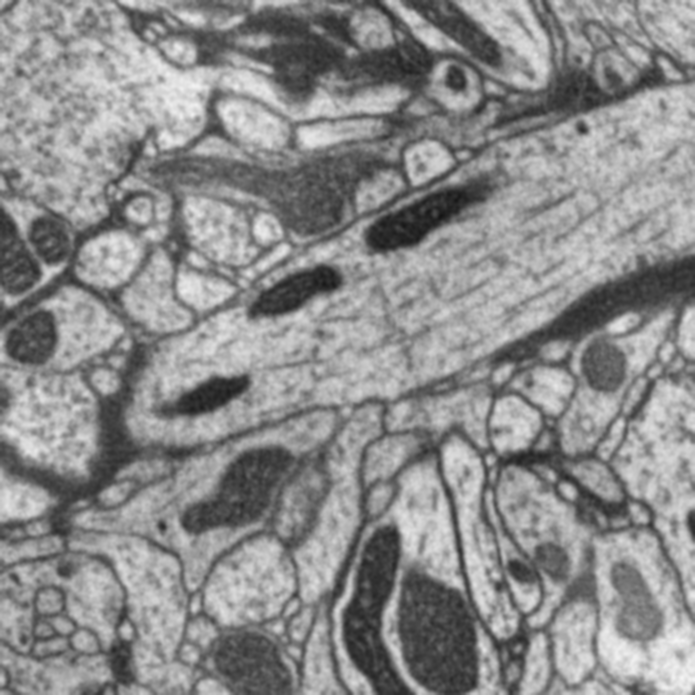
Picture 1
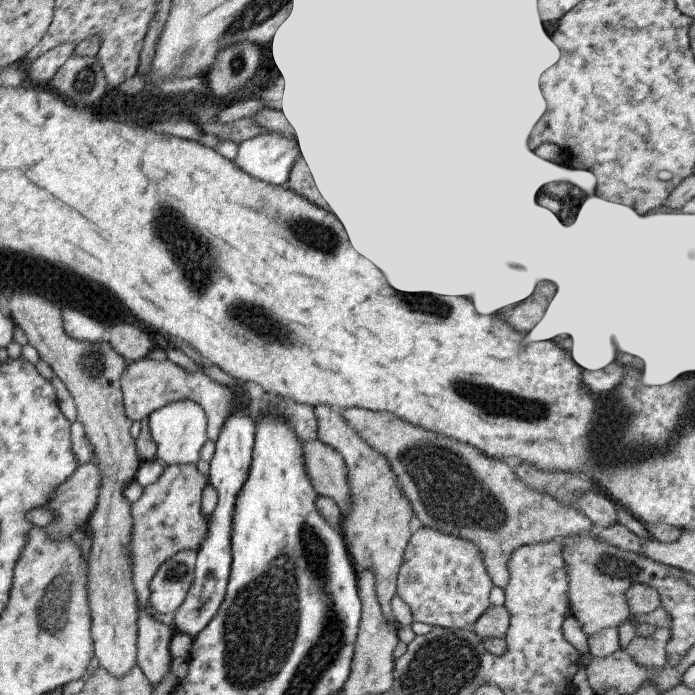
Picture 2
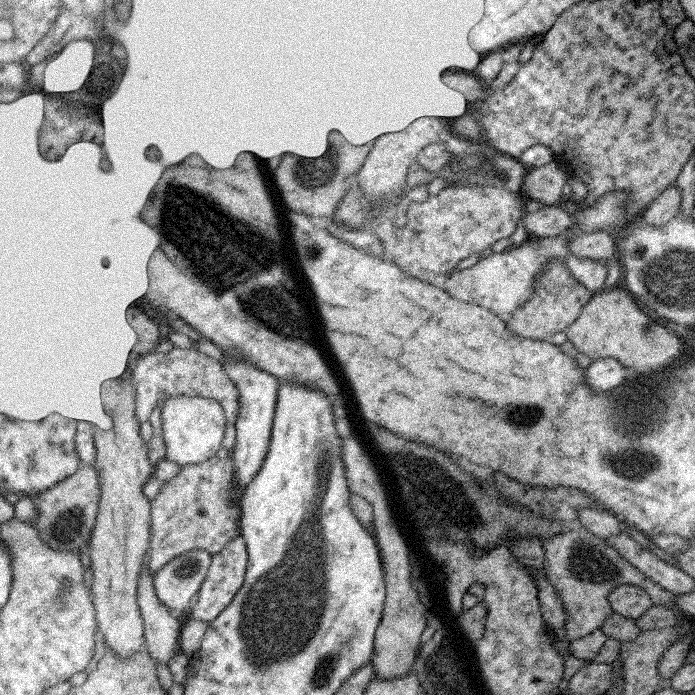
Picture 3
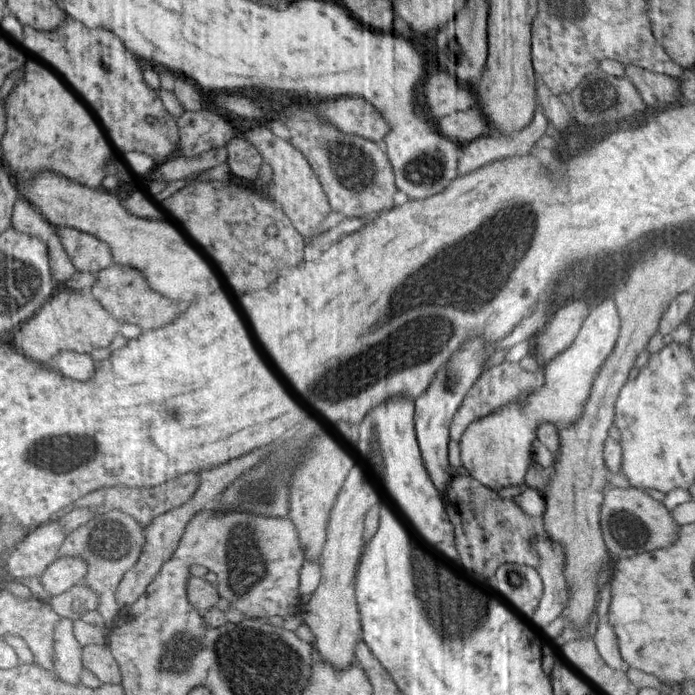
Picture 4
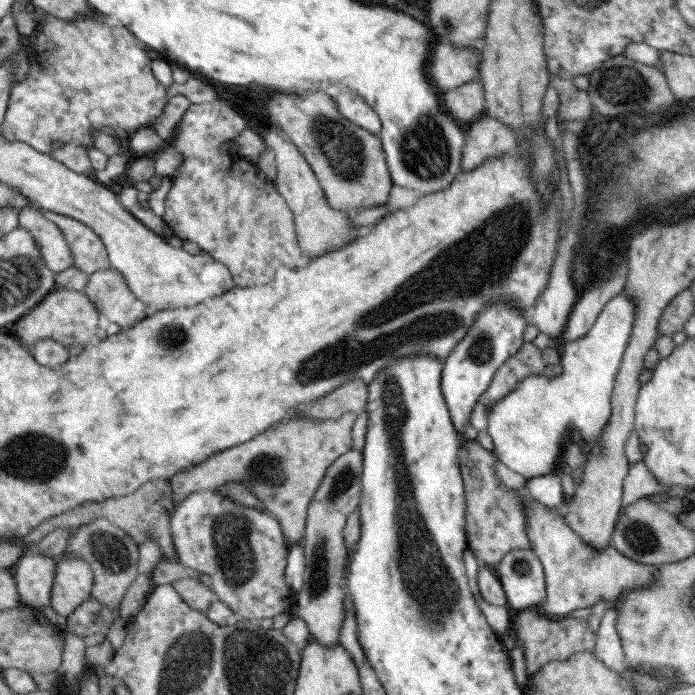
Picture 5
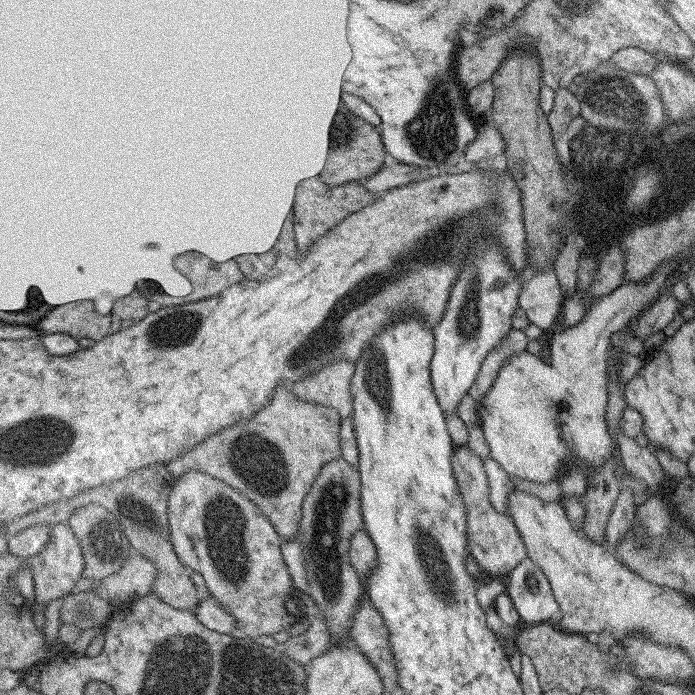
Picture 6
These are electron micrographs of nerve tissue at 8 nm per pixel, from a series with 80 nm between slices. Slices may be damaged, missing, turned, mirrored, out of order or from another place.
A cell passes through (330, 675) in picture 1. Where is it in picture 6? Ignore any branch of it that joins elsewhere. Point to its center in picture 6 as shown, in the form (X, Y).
(331, 513)

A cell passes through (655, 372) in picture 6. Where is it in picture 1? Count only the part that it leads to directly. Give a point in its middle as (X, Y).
(665, 461)

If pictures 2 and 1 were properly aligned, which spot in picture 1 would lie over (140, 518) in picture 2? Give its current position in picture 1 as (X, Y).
(554, 518)

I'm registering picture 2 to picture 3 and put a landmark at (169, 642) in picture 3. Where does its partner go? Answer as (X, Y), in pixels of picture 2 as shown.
(159, 646)

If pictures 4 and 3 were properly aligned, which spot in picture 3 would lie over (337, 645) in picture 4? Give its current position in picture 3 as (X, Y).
(397, 642)

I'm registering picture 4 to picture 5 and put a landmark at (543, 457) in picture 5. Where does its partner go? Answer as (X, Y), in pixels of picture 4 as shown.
(518, 471)

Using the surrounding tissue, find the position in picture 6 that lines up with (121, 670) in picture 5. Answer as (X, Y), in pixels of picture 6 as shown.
(102, 669)

